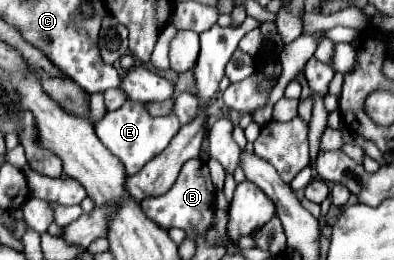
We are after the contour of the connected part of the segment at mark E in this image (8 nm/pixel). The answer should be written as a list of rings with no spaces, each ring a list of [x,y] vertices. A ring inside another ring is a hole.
[[[126,100],[122,104],[122,108],[108,112],[98,124],[94,127],[95,133],[106,146],[106,148],[115,156],[119,157],[120,162],[124,164],[126,176],[136,174],[146,162],[150,162],[154,156],[158,156],[160,152],[166,150],[166,146],[170,144],[170,140],[174,138],[174,134],[180,130],[180,122],[178,118],[166,116],[166,118],[154,118],[146,112],[142,102],[134,102],[134,100]]]

